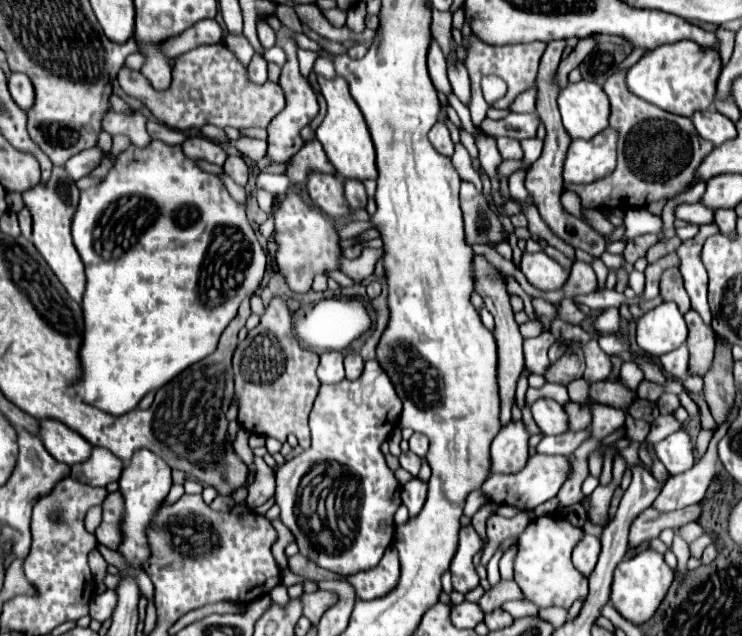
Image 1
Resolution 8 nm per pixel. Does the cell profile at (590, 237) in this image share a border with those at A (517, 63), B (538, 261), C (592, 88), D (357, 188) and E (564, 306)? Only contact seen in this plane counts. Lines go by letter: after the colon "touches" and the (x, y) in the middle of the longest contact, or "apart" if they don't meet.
A: touches (538, 63)
B: apart
C: touches (561, 118)
D: apart
E: apart

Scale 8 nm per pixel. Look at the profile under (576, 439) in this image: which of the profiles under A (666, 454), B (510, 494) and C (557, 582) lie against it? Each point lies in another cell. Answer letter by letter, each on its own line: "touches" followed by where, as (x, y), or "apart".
A: apart
B: touches (552, 454)
C: apart

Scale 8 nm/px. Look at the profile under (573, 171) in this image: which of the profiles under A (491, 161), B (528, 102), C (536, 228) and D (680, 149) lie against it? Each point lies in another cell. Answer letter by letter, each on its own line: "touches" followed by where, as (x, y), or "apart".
A: apart
B: apart
C: apart
D: touches (616, 161)

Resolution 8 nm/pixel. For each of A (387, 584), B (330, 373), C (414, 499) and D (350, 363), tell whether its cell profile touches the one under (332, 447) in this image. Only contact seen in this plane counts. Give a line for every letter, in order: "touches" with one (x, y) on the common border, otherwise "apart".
A: touches (370, 567)
B: touches (333, 383)
C: touches (400, 494)
D: touches (359, 376)

